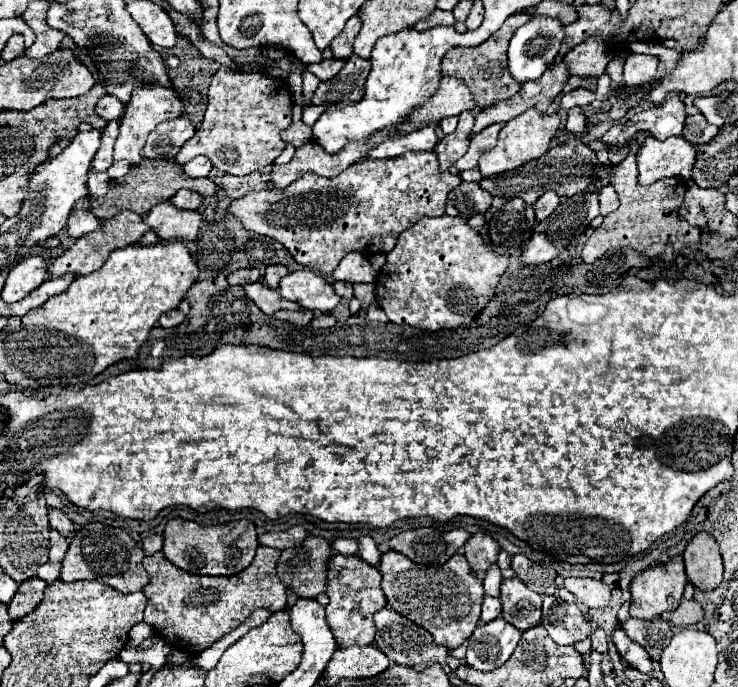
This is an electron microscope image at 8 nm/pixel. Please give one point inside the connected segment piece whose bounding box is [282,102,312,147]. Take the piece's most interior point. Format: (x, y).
(297, 134)

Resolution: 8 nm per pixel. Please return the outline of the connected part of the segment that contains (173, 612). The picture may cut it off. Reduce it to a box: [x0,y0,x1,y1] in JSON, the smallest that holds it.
[142,547,288,651]

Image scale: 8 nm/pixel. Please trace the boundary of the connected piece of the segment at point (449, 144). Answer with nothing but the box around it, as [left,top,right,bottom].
[432,111,474,173]

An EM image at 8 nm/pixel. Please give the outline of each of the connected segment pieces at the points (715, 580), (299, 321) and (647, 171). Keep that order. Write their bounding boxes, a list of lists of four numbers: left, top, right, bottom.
[[684,533,722,591],[278,309,312,327],[636,135,696,185]]

